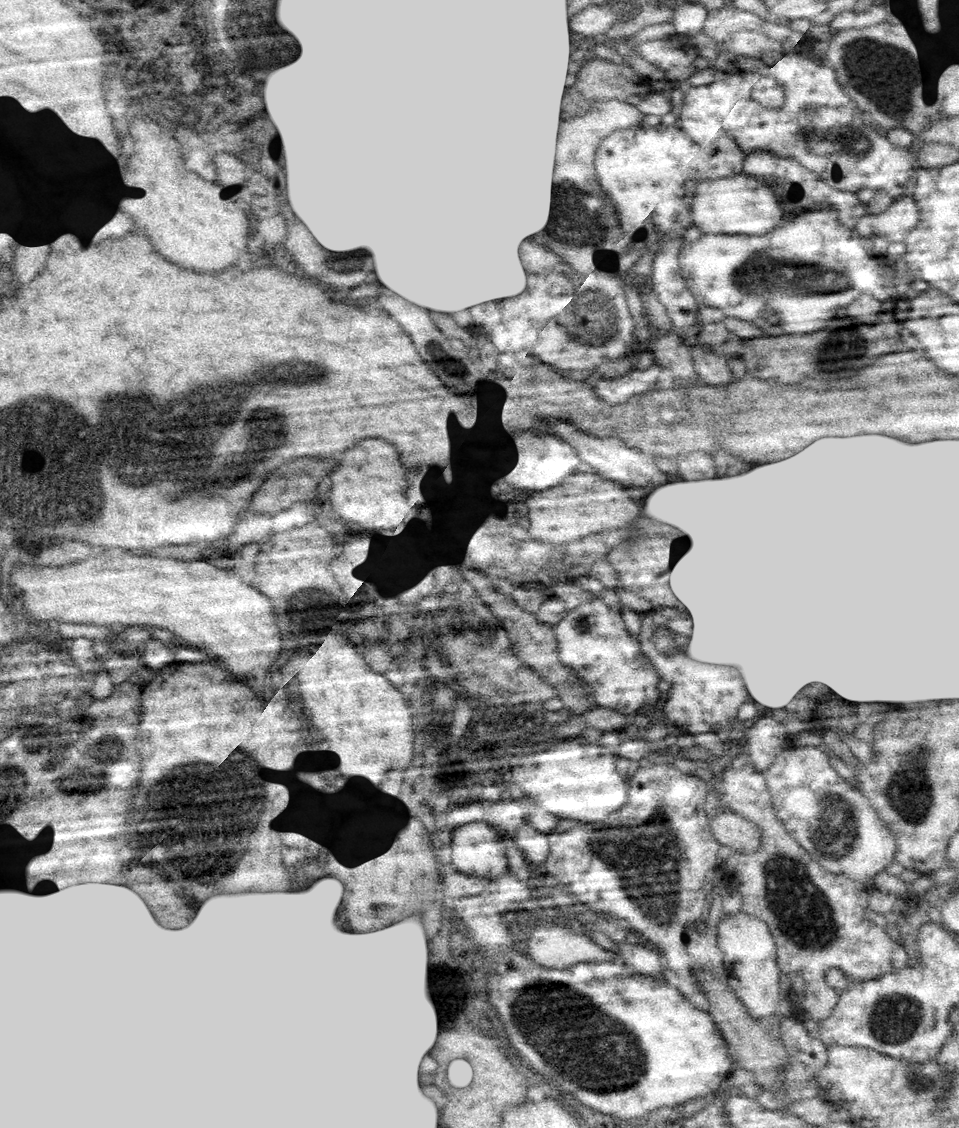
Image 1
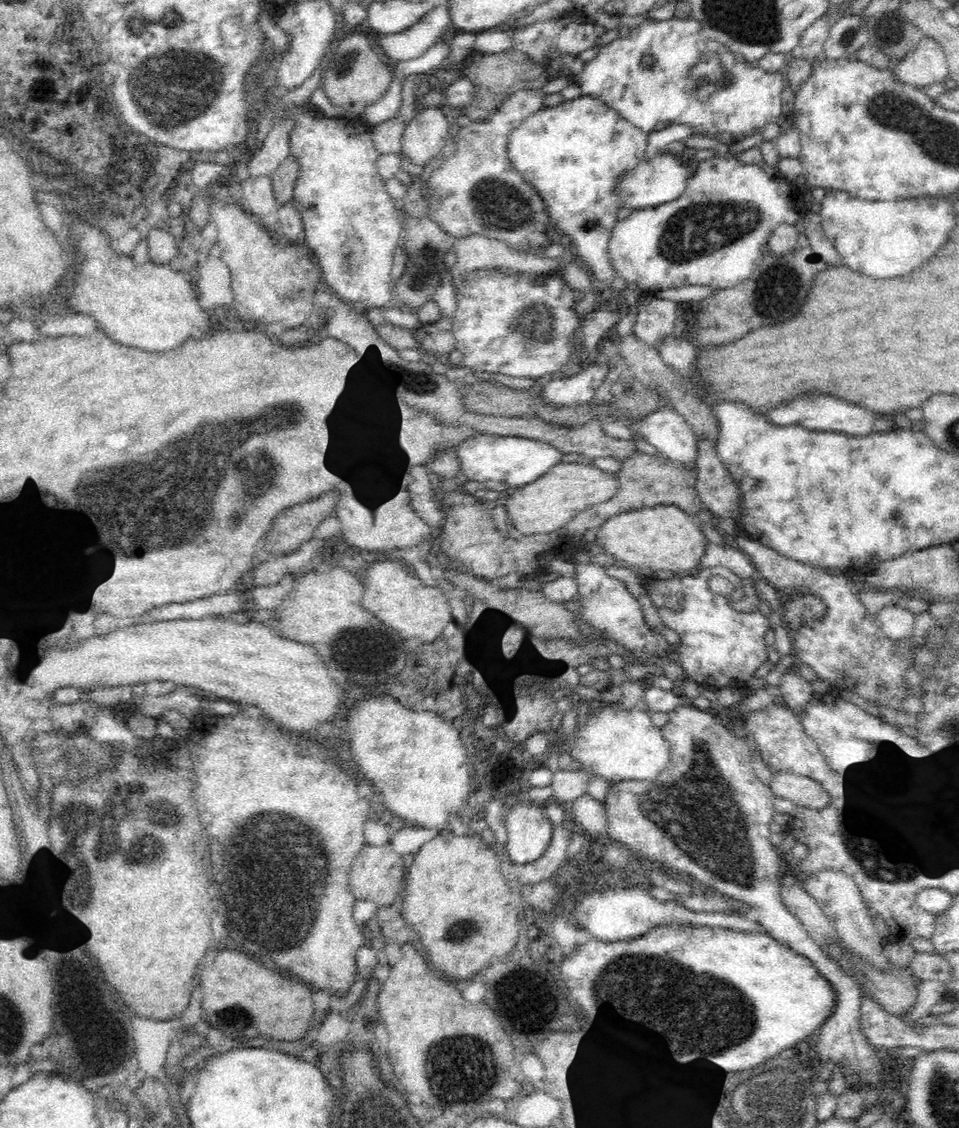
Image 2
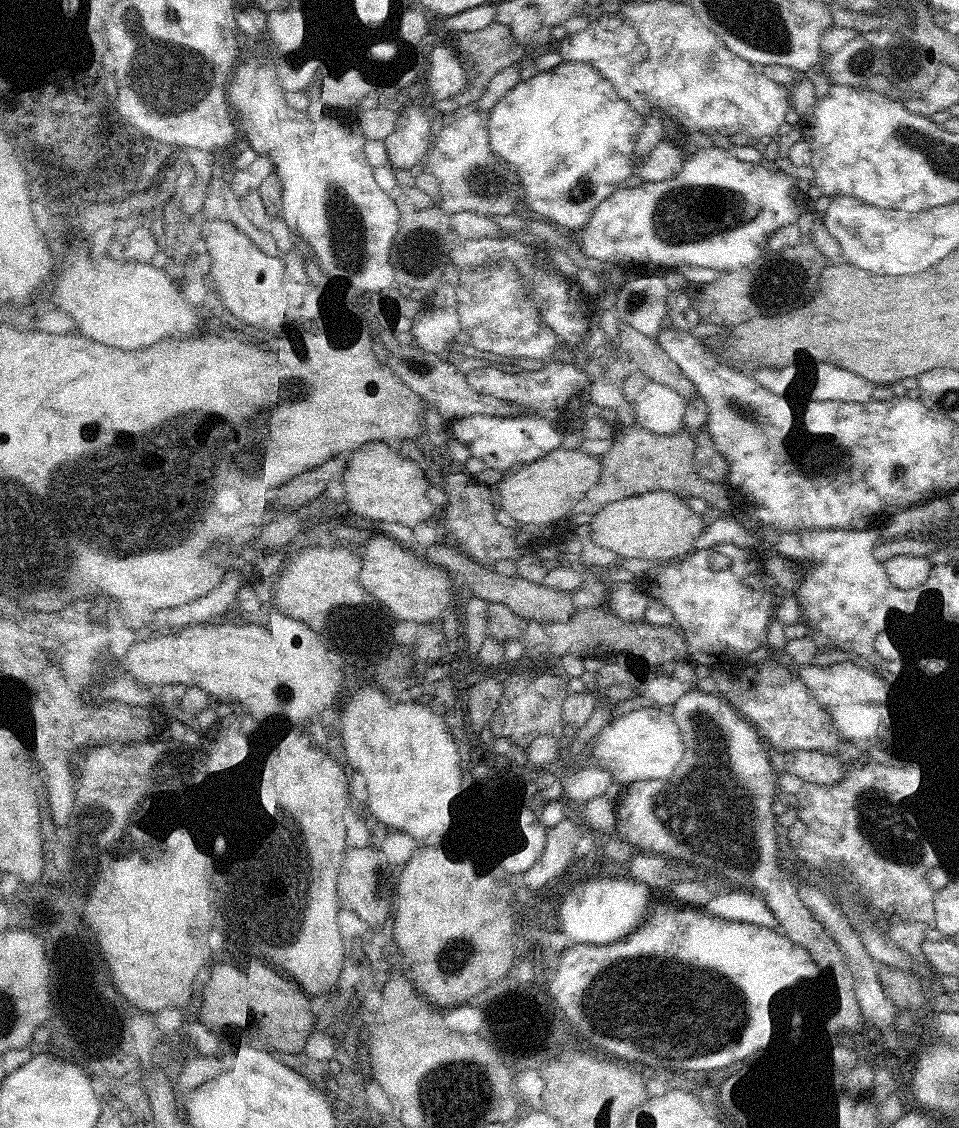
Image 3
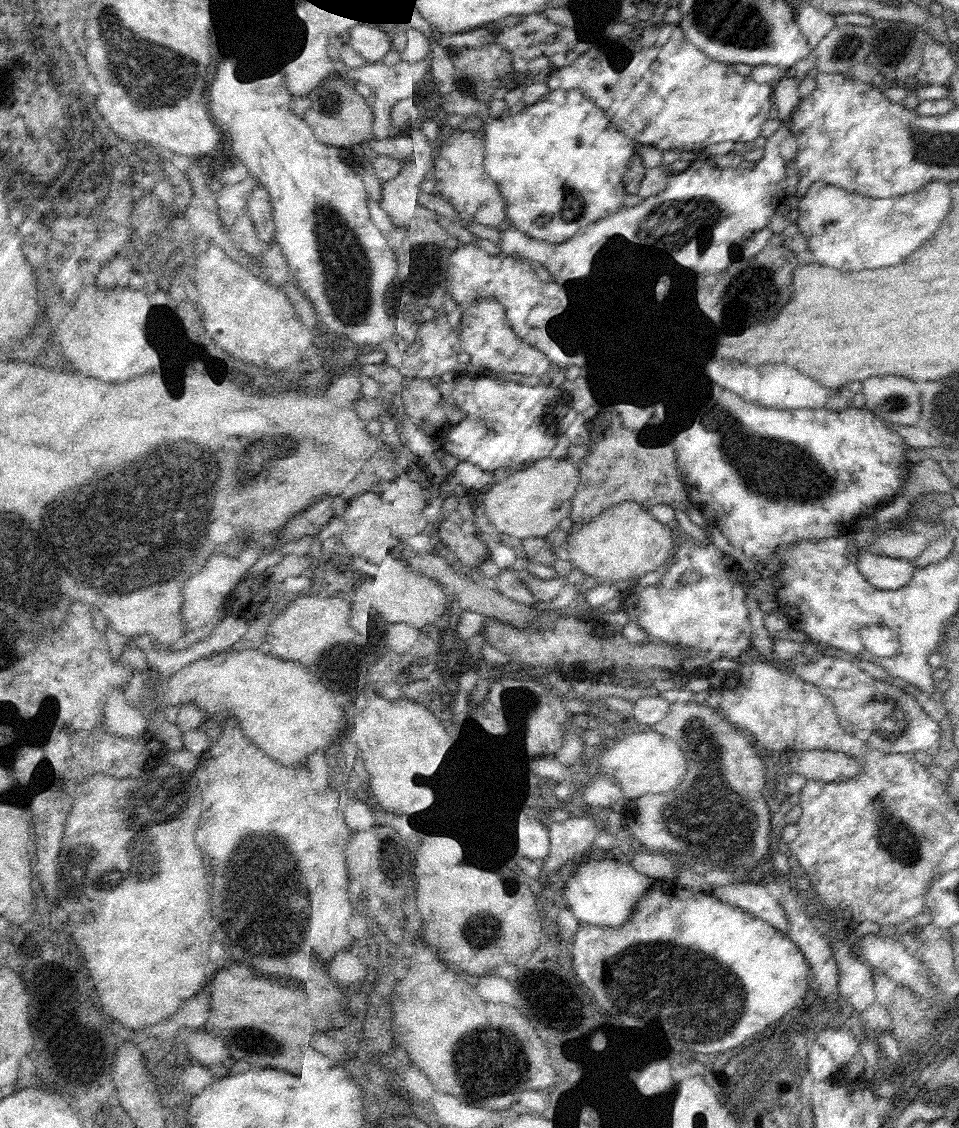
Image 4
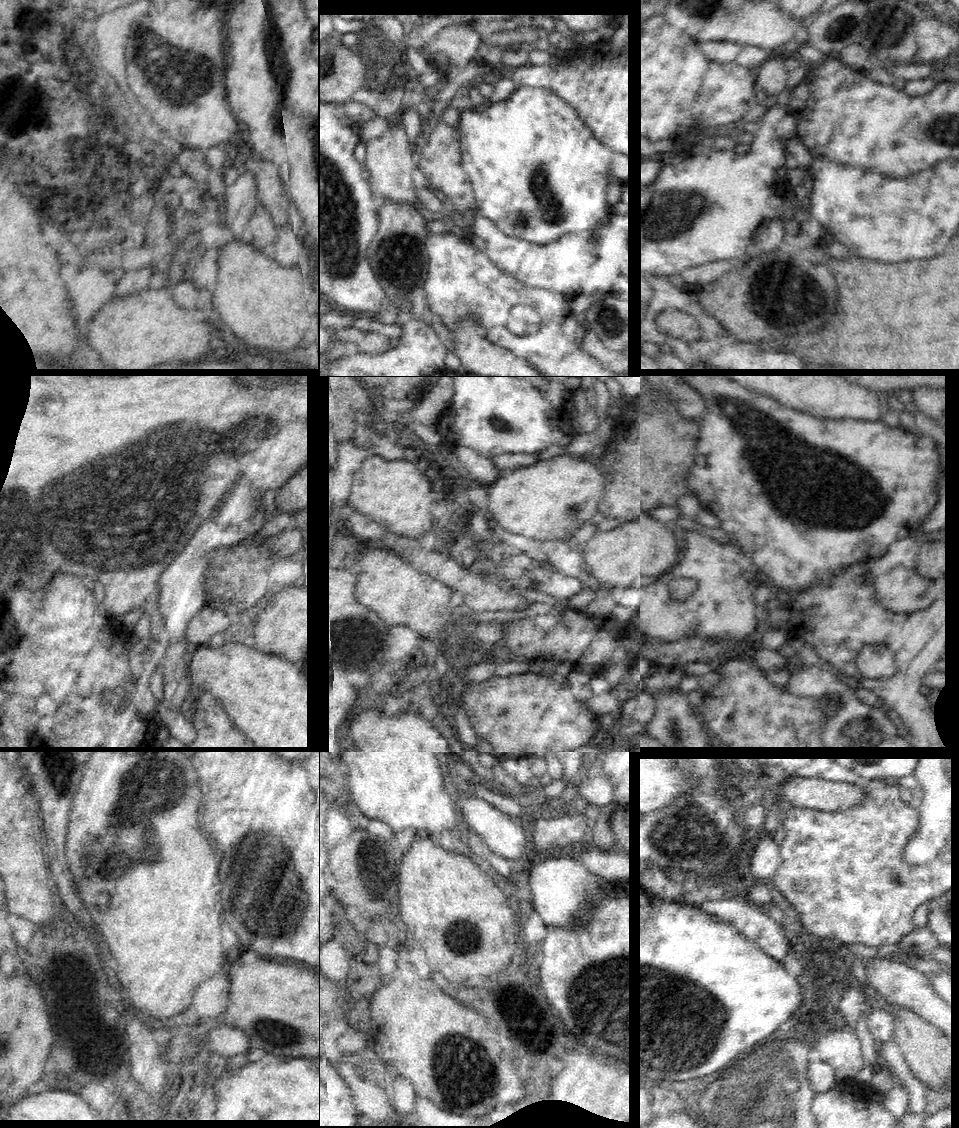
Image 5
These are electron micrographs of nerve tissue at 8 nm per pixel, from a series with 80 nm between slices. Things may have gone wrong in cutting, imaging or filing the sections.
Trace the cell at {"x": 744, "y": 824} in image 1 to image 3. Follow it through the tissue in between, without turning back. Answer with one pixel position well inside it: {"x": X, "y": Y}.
{"x": 812, "y": 766}

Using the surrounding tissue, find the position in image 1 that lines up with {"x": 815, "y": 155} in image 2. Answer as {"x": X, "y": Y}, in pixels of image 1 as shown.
{"x": 923, "y": 249}

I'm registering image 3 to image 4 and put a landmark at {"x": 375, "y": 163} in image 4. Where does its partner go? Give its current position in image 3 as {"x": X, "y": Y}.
{"x": 373, "y": 124}

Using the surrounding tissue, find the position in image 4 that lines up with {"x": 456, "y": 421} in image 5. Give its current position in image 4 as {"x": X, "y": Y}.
{"x": 453, "y": 432}

